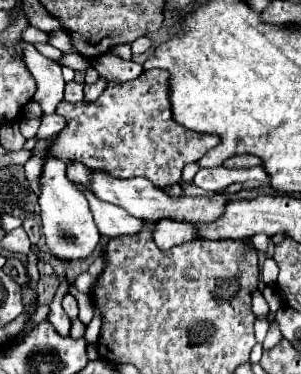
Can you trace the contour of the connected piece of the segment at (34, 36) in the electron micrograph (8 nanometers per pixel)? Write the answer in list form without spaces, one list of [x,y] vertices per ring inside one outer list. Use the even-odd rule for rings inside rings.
[[[28,25],[21,34],[25,42],[36,44],[36,43],[48,43],[49,34],[41,31],[31,25]]]

